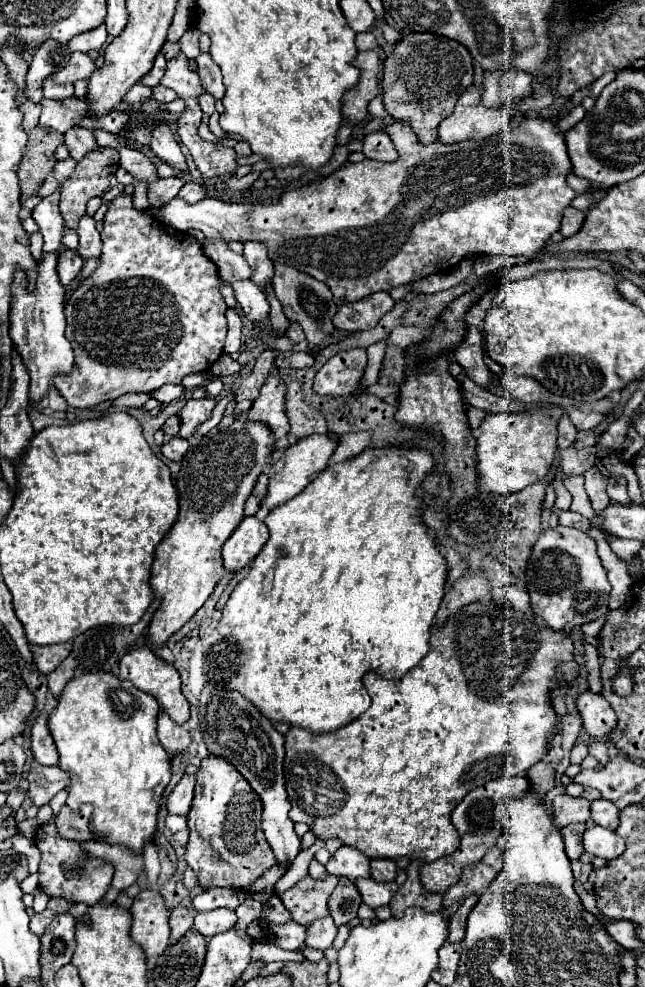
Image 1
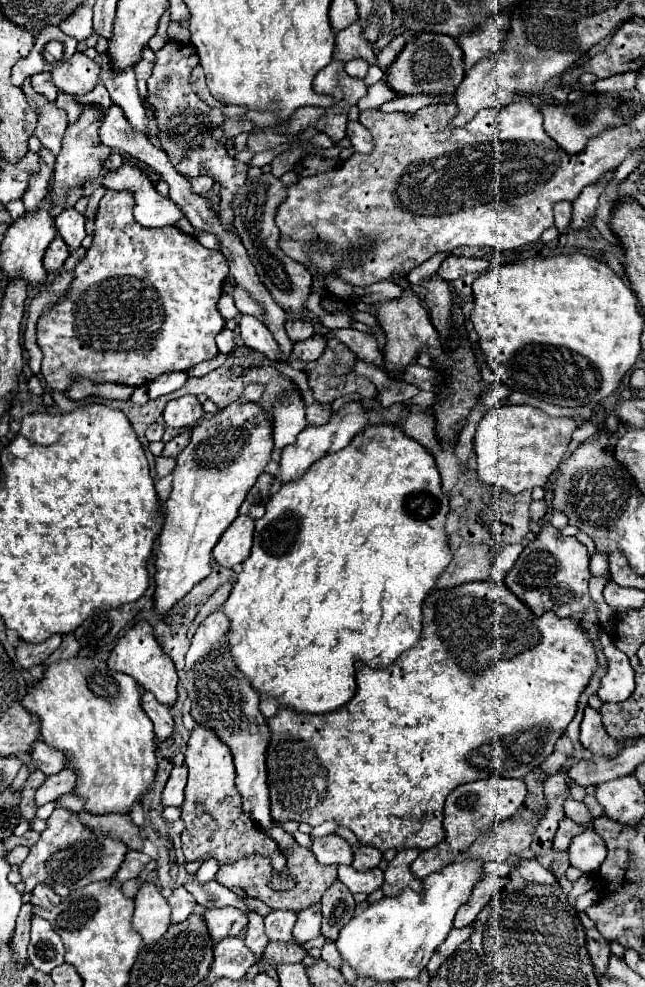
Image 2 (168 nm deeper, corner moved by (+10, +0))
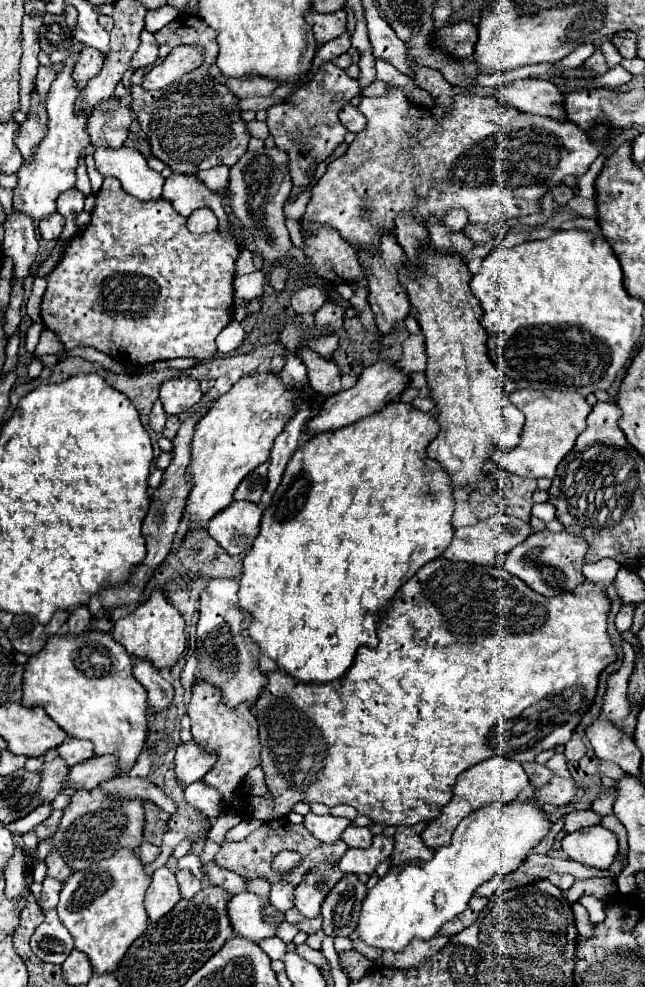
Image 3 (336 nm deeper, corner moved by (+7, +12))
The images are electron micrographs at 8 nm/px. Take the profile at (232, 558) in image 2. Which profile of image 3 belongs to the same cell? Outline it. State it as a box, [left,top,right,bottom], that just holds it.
[207,501,263,555]

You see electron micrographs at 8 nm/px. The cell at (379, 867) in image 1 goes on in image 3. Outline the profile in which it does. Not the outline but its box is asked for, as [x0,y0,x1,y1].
[341,825,373,849]

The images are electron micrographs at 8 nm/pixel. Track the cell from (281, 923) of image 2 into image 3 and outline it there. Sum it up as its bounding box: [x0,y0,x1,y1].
[269,881,295,911]

